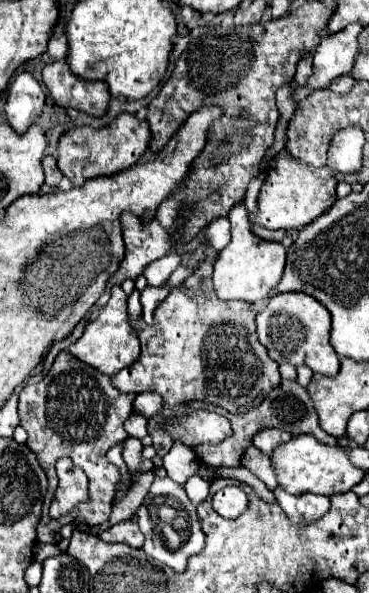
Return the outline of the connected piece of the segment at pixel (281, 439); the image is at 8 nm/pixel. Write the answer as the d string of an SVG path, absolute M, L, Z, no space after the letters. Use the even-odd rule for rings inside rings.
M269 427L269 429L259 431L259 433L253 437L253 445L255 445L259 451L263 451L265 455L271 455L273 449L275 449L279 443L285 443L285 441L289 441L289 439L291 439L291 435L289 435L287 431Z

